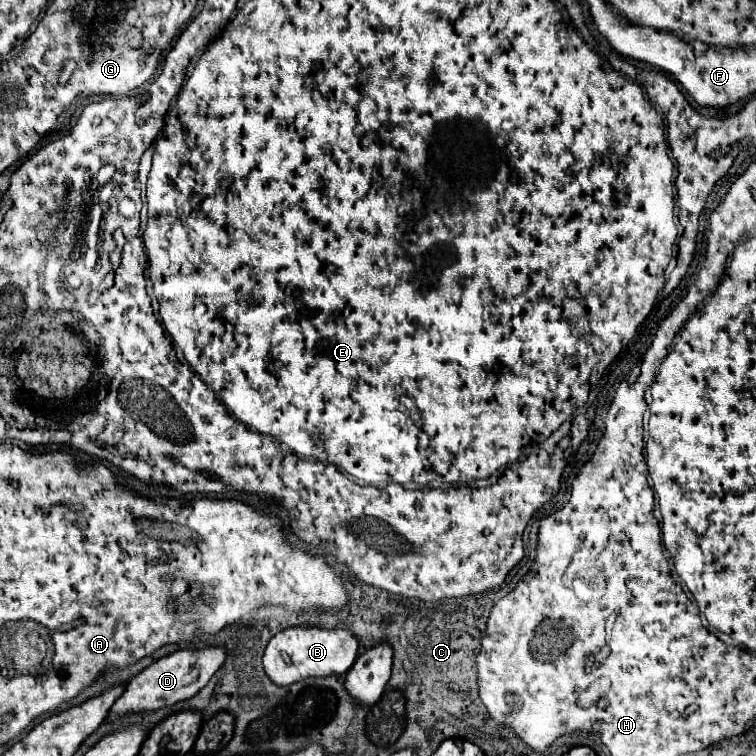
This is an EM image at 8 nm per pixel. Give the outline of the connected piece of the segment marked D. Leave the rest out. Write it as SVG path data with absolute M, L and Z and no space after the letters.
M224 647L180 649L180 651L174 651L174 653L158 659L156 663L152 663L150 667L146 667L144 671L140 671L128 683L124 695L112 705L108 719L120 717L120 715L130 713L130 711L152 711L152 709L160 709L160 707L174 705L178 701L186 701L186 699L194 697L210 681L210 677L224 665L224 659L226 659Z

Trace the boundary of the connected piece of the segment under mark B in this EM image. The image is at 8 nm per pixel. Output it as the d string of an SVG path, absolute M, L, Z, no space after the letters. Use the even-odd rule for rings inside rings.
M288 627L274 635L264 653L264 671L276 685L290 685L306 677L342 675L358 657L358 639L348 629L326 629L326 627Z

